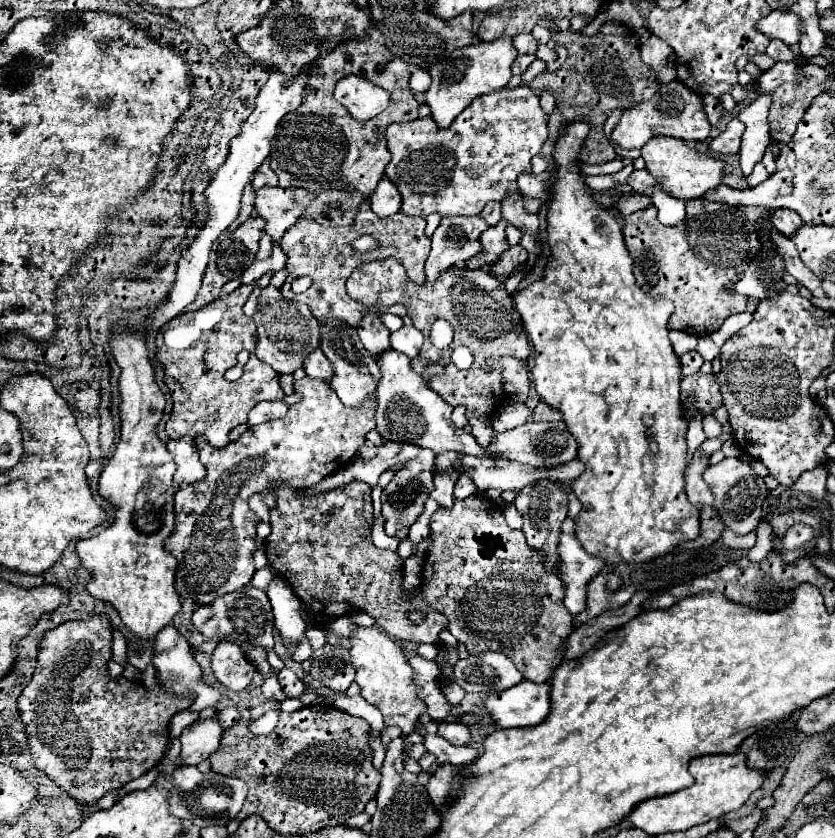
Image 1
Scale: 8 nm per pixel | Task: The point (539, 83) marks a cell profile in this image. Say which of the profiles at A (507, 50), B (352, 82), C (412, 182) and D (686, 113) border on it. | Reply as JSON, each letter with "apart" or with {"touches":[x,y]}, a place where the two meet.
{"A":"apart","B":"apart","C":{"touches":[533,91]},"D":{"touches":[644,101]}}

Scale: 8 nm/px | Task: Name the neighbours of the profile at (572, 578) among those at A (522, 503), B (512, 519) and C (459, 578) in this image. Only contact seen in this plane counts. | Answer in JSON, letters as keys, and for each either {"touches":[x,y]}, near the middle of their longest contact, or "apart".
{"A":{"touches":[558,553]},"B":"apart","C":{"touches":[564,596]}}

